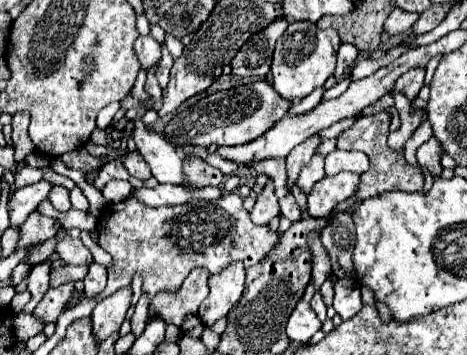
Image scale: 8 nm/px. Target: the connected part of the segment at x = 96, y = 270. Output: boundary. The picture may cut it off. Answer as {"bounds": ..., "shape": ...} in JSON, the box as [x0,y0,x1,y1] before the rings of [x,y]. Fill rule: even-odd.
{"bounds":[84,262,106,298],"shape":[[[92,262],[84,278],[84,296],[94,298],[104,290],[104,286],[106,286],[106,266]]]}

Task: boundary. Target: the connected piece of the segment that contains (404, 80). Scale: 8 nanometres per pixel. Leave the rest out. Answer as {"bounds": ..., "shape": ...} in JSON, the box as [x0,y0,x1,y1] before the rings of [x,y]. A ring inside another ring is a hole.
{"bounds":[394,68,424,100],"shape":[[[412,68],[412,70],[408,70],[408,72],[404,73],[402,76],[400,76],[400,78],[398,78],[394,92],[398,92],[398,90],[404,90],[404,94],[408,96],[408,100],[414,100],[414,98],[418,96],[421,88],[424,86],[424,79],[424,68]]]}

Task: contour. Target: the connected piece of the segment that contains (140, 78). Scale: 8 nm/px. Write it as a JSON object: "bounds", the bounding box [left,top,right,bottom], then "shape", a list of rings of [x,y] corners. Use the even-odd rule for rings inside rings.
{"bounds":[128,70,149,100],"shape":[[[140,70],[140,74],[138,74],[136,81],[128,95],[134,96],[141,100],[148,99],[149,95],[144,90],[145,82],[146,82],[146,74],[144,74],[144,70]]]}

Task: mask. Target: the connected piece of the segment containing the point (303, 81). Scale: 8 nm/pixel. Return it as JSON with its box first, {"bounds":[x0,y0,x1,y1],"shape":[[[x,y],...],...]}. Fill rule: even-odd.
{"bounds":[272,20,340,100],"shape":[[[308,20],[290,22],[284,36],[280,36],[280,40],[276,42],[274,56],[272,56],[274,90],[282,98],[300,100],[300,98],[306,98],[314,88],[324,86],[326,78],[334,74],[338,46],[340,46],[340,38],[334,28],[320,30],[316,24]]]}

